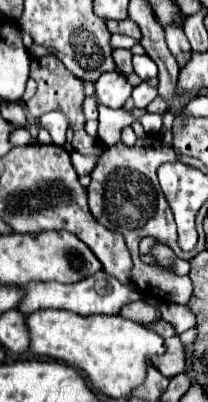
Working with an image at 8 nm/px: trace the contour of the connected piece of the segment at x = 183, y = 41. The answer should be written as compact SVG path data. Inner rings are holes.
M166 25L164 31L166 31L166 43L168 43L170 51L174 53L178 65L184 67L190 61L192 49L190 49L190 43L188 43L182 27L180 25Z

